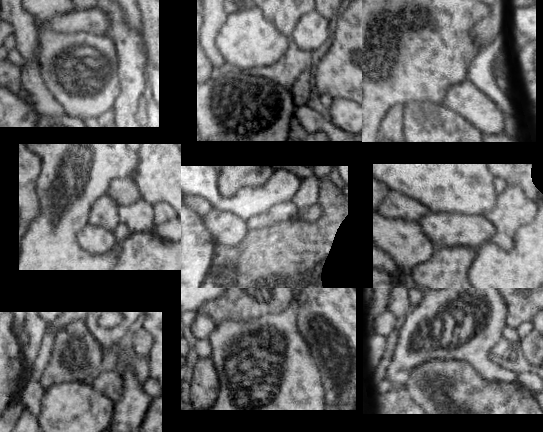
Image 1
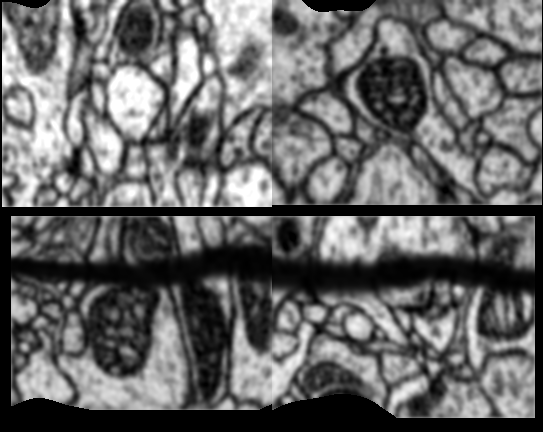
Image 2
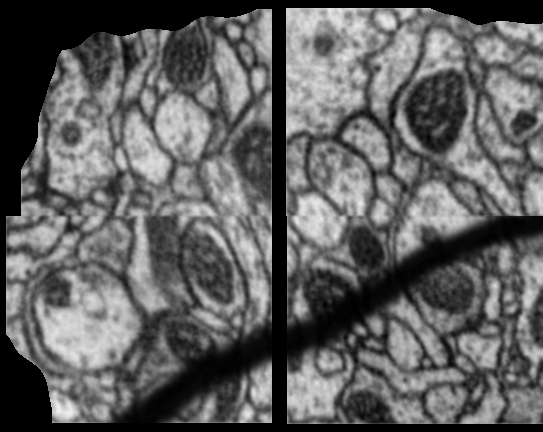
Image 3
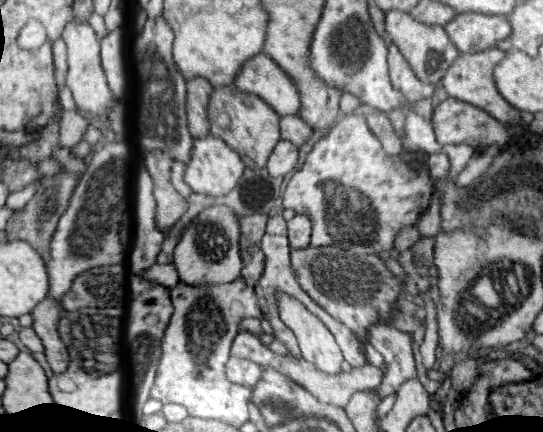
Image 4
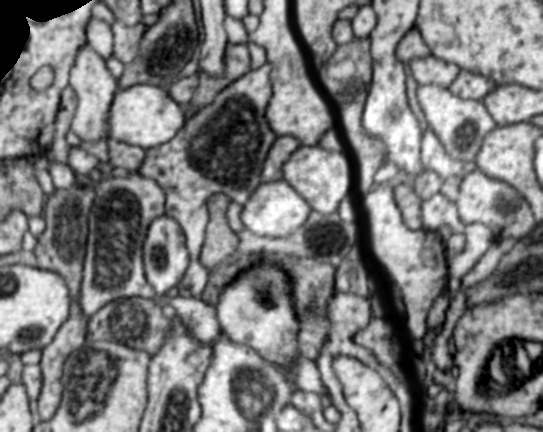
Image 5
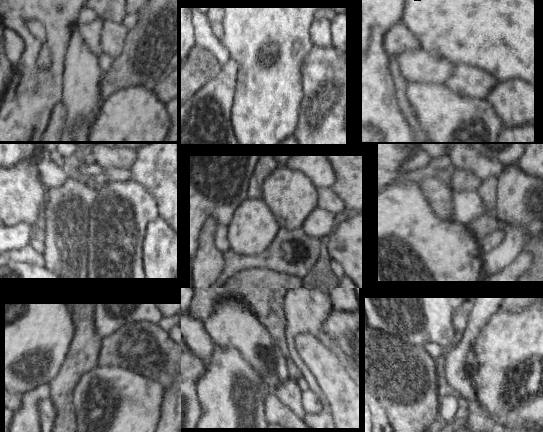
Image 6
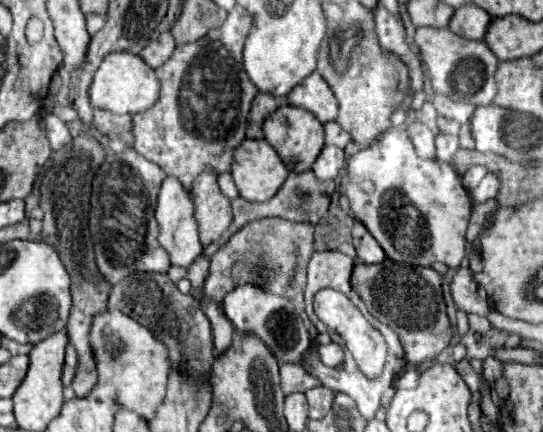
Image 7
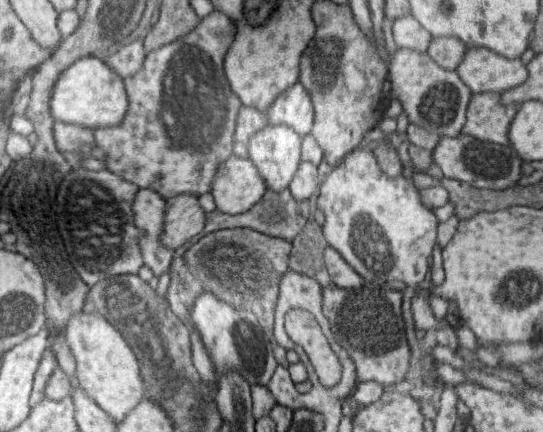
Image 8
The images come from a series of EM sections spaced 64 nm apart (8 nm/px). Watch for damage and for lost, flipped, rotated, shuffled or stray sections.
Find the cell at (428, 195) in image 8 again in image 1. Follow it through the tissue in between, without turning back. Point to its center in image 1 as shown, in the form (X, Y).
(228, 228)

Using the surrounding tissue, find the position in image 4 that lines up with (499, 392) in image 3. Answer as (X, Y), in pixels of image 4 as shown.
(416, 391)

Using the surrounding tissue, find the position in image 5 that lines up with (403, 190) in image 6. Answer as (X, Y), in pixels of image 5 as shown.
(378, 199)

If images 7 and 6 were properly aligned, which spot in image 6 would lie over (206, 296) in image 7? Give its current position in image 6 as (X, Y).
(189, 328)

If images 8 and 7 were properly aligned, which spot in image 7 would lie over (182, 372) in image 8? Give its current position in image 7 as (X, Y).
(202, 363)

